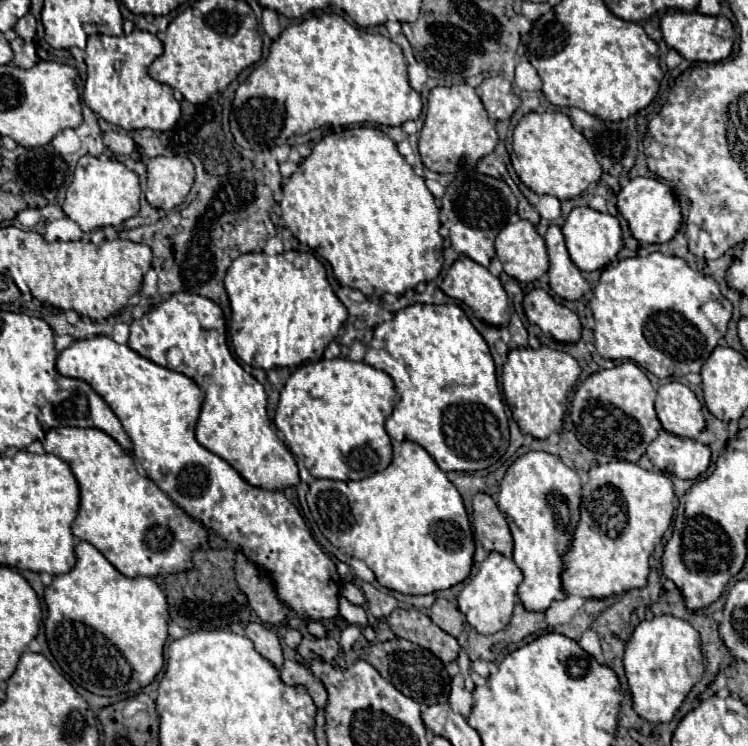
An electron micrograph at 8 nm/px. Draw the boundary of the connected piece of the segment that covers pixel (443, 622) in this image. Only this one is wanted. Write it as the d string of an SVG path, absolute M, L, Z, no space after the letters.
M438 598L432 604L430 618L450 636L458 636L464 630L464 614L458 610L456 602L450 602L446 598Z

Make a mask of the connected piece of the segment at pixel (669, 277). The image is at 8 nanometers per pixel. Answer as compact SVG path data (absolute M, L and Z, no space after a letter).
M660 252L644 258L626 258L604 268L590 300L594 312L594 344L602 358L608 360L632 360L658 378L686 376L688 372L700 372L706 358L718 346L726 334L728 320L732 316L732 304L722 296L718 282L712 276L704 276L692 270L684 258L664 256Z

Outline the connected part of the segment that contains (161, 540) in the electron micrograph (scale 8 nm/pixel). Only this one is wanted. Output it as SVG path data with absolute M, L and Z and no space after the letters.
M58 426L58 428L50 428L46 432L46 438L44 438L44 450L48 454L54 454L54 456L60 456L64 462L70 464L76 480L78 480L78 486L80 486L80 512L76 516L76 520L72 522L72 532L74 536L78 536L80 540L88 540L90 544L96 544L96 548L100 548L100 552L104 552L104 556L108 556L108 560L112 560L112 566L118 568L124 576L130 576L130 578L136 578L136 576L158 576L158 574L174 574L174 572L182 572L182 570L190 570L192 568L192 552L196 548L200 548L204 542L208 542L208 528L194 520L192 516L188 516L174 500L168 498L166 492L162 492L148 476L144 476L134 460L132 454L128 454L112 436L108 436L106 432L98 430L98 428L70 428L70 426Z

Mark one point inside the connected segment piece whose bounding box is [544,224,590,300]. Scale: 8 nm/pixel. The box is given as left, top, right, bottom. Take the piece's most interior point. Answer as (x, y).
(566, 280)

